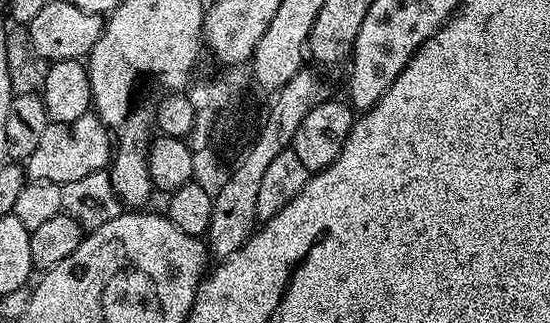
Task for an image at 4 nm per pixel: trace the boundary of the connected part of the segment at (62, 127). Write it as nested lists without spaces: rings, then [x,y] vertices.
[[[95,112],[83,113],[78,119],[64,123],[49,123],[44,134],[40,138],[36,149],[30,154],[26,161],[26,175],[33,181],[53,181],[58,186],[66,183],[74,183],[74,179],[83,179],[85,175],[90,175],[99,169],[107,170],[114,157],[112,149],[112,137],[109,126],[105,125],[101,117],[97,117]]]

